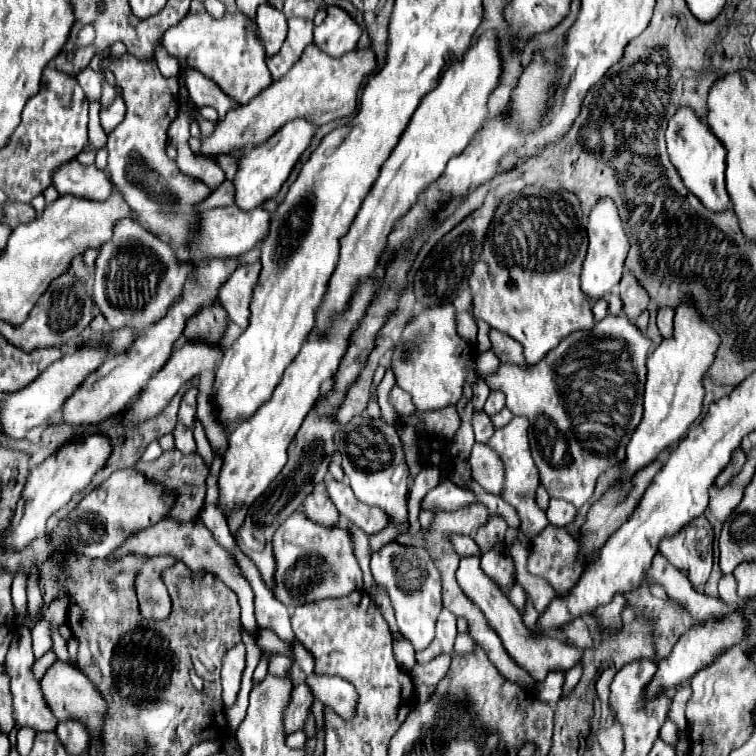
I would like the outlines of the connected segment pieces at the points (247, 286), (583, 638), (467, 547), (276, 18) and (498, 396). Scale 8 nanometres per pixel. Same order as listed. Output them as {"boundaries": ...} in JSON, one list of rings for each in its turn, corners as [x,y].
{"boundaries":[[[[241,264],[237,270],[229,276],[229,280],[221,286],[219,292],[219,302],[229,314],[229,320],[241,326],[243,330],[247,328],[249,322],[249,302],[253,294],[253,286],[257,284],[261,264]]],[[[583,618],[573,620],[573,622],[571,622],[571,626],[567,624],[567,628],[565,628],[563,632],[567,634],[567,642],[571,642],[571,644],[575,644],[575,646],[579,646],[579,648],[583,648],[583,650],[595,644],[595,640],[591,638],[591,634],[589,634],[587,624],[583,622]]],[[[453,534],[453,536],[449,536],[449,542],[453,544],[453,548],[455,548],[455,552],[459,556],[471,556],[471,554],[481,556],[481,548],[479,548],[479,544],[471,536]]],[[[269,2],[261,4],[257,8],[257,38],[265,46],[267,56],[273,56],[279,52],[285,36],[287,36],[287,20],[285,14],[273,8]]],[[[491,392],[489,394],[489,398],[487,398],[487,402],[485,402],[485,412],[489,414],[489,416],[493,416],[493,414],[497,414],[497,412],[501,412],[505,408],[505,394],[503,392]]]]}

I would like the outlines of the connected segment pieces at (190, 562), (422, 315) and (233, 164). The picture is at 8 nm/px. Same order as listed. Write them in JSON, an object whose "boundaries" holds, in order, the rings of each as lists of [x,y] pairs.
{"boundaries":[[[[163,518],[161,522],[157,522],[155,526],[151,528],[145,528],[141,530],[139,534],[135,534],[131,540],[127,540],[127,546],[121,546],[121,550],[117,550],[111,558],[121,558],[125,556],[127,552],[135,552],[135,554],[145,554],[145,556],[173,556],[177,560],[181,560],[193,574],[201,574],[201,572],[207,572],[207,574],[213,574],[217,576],[221,582],[225,582],[231,590],[237,592],[239,596],[239,604],[241,604],[241,622],[243,622],[243,628],[247,630],[247,634],[253,638],[253,642],[257,644],[257,638],[259,638],[259,626],[255,622],[255,594],[251,590],[251,584],[249,580],[245,580],[243,576],[243,570],[237,562],[237,558],[225,550],[223,546],[219,546],[219,542],[215,540],[213,532],[203,524],[201,518],[195,518],[191,522],[177,522],[175,518]]],[[[451,304],[433,306],[421,310],[405,326],[401,338],[393,350],[393,370],[397,386],[411,394],[413,404],[419,412],[441,410],[449,404],[457,404],[463,392],[465,368],[473,348],[467,340],[457,334],[457,310]]],[[[218,155],[215,160],[225,172],[226,178],[232,181],[237,173],[237,162],[235,158],[227,155]]]]}

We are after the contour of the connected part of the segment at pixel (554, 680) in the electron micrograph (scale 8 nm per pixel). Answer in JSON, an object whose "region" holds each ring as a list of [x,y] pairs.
{"region":[[[551,672],[541,684],[539,684],[539,698],[547,704],[557,704],[563,696],[563,684],[565,684],[565,672]]]}

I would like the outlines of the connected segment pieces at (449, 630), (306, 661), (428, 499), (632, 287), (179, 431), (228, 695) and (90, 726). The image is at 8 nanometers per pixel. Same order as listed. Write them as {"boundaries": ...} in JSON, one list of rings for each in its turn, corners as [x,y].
{"boundaries":[[[[443,610],[437,618],[437,634],[435,640],[421,652],[417,652],[417,662],[425,664],[429,660],[433,660],[439,654],[451,654],[453,652],[453,644],[455,644],[455,634],[457,634],[457,626],[455,626],[455,616],[449,610]]],[[[297,639],[293,641],[292,647],[294,658],[297,658],[301,670],[303,670],[305,674],[313,674],[313,654],[311,654],[305,646],[301,646],[301,644],[297,642]]],[[[445,478],[443,482],[439,482],[431,492],[425,494],[425,498],[421,500],[421,510],[459,510],[467,504],[471,504],[475,500],[475,496],[469,490],[463,490],[459,486],[455,486],[449,478]]],[[[625,270],[619,288],[621,288],[623,312],[631,320],[637,320],[637,316],[649,306],[649,294],[645,292],[645,288],[641,288],[641,282],[635,280],[633,272],[629,272],[629,270]]],[[[177,424],[175,430],[173,430],[173,438],[175,438],[175,448],[179,448],[181,452],[193,452],[195,450],[195,440],[193,440],[191,428]]],[[[237,644],[223,658],[221,682],[223,682],[223,702],[225,702],[225,708],[235,704],[235,698],[237,698],[240,691],[245,666],[246,648],[243,644]]],[[[55,660],[45,672],[41,688],[57,720],[81,720],[91,736],[95,740],[101,740],[101,724],[105,724],[105,700],[101,700],[101,694],[97,692],[97,688],[93,688],[93,682],[79,668],[69,666],[63,660]]]]}

